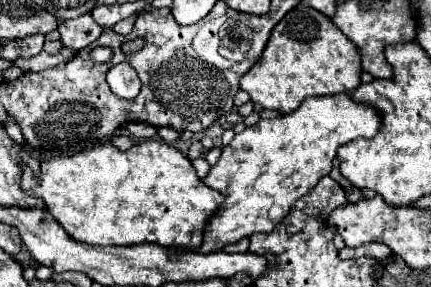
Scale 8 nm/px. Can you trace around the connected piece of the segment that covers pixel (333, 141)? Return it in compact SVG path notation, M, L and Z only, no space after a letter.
M350 92L332 94L332 96L312 96L306 98L298 110L288 116L278 116L274 120L260 120L254 126L246 128L244 132L236 134L234 140L222 150L218 164L212 166L206 178L202 178L208 186L218 192L224 192L226 200L222 208L212 216L204 230L204 242L200 252L216 252L222 250L226 244L234 244L244 236L252 236L256 232L272 232L280 220L284 220L292 204L300 200L308 190L316 186L316 182L332 170L332 160L336 158L338 146L354 140L354 138L374 138L382 126L380 112L374 106L364 102L354 102Z

